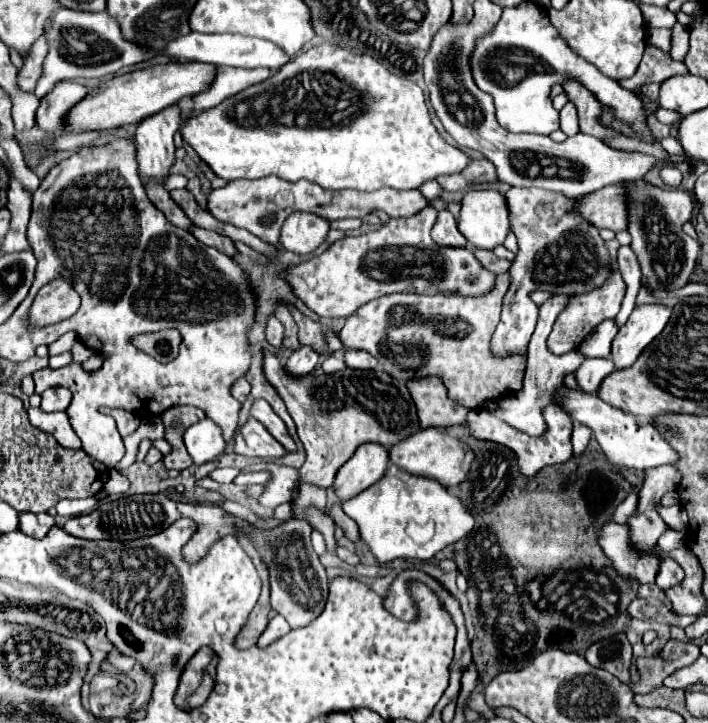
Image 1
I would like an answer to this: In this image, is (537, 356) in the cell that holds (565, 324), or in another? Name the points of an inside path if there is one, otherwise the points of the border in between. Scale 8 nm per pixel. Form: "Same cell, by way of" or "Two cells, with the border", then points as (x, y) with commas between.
Two cells, with the border (569, 296), (568, 306), (556, 317), (556, 322), (547, 340), (547, 348), (557, 356), (578, 353)

